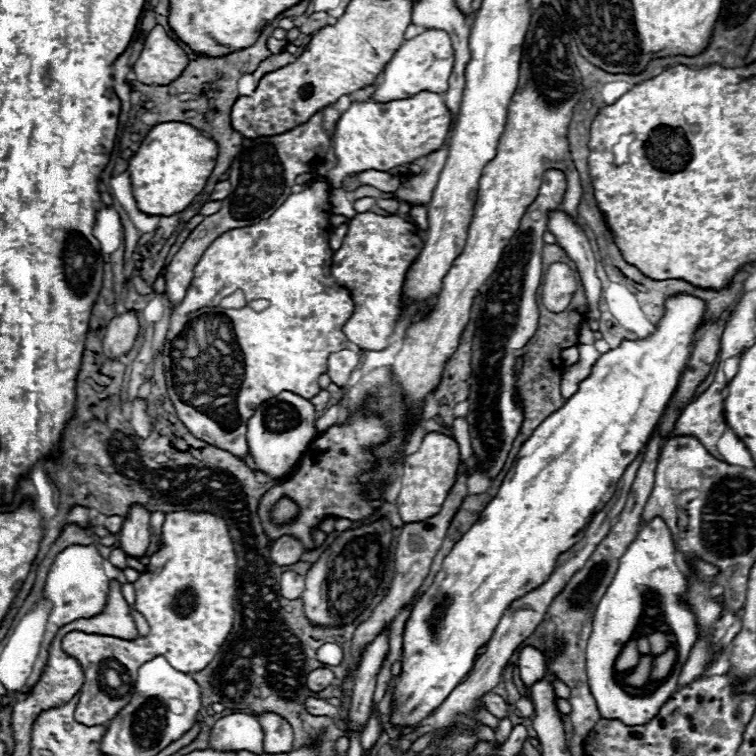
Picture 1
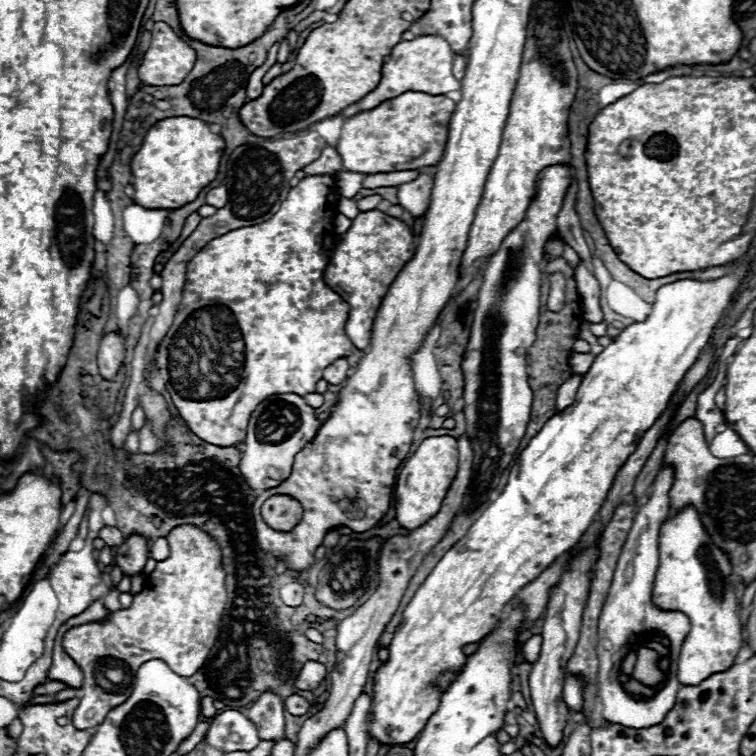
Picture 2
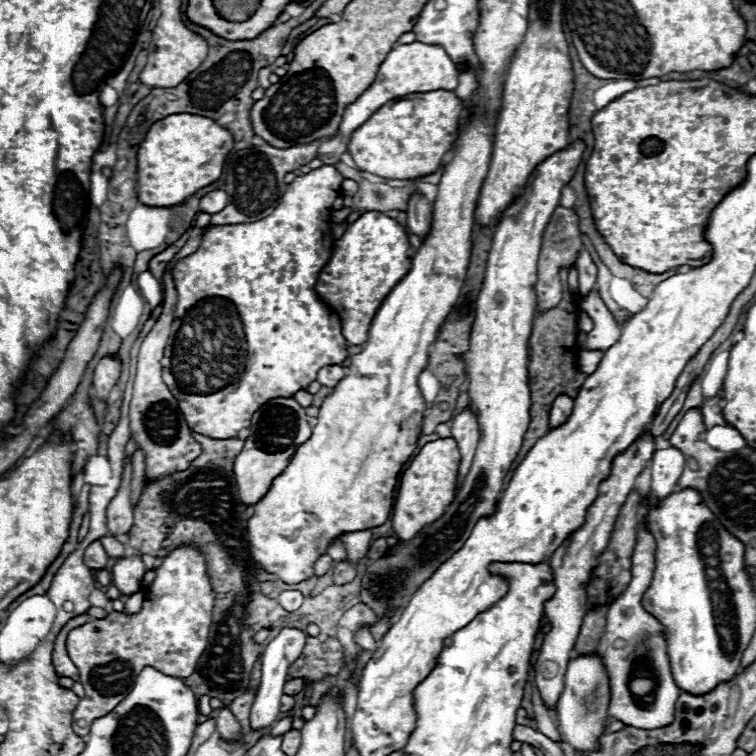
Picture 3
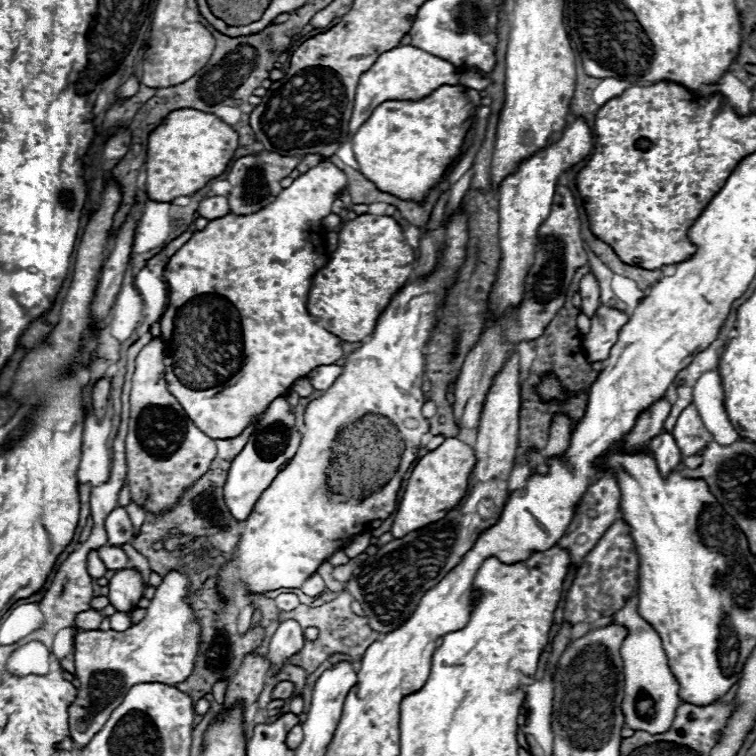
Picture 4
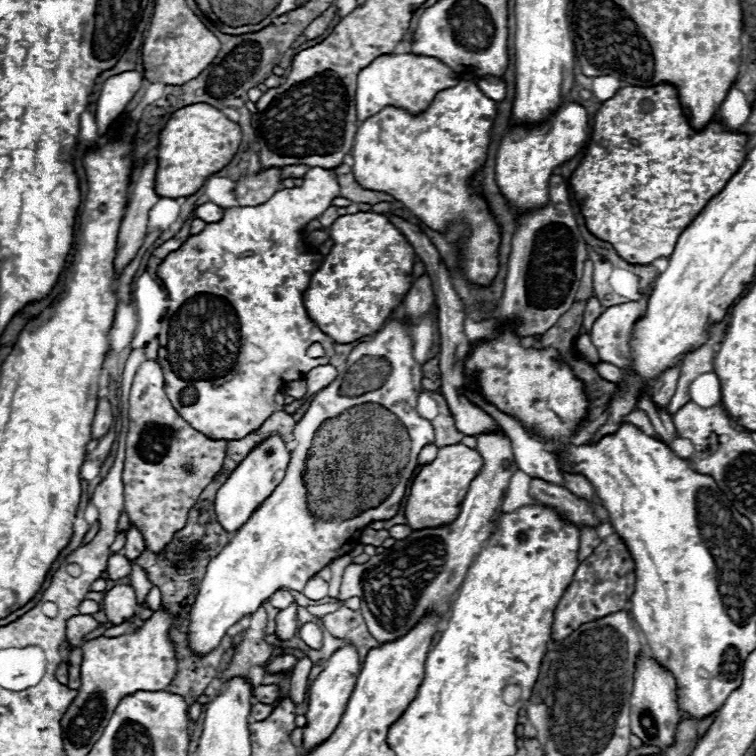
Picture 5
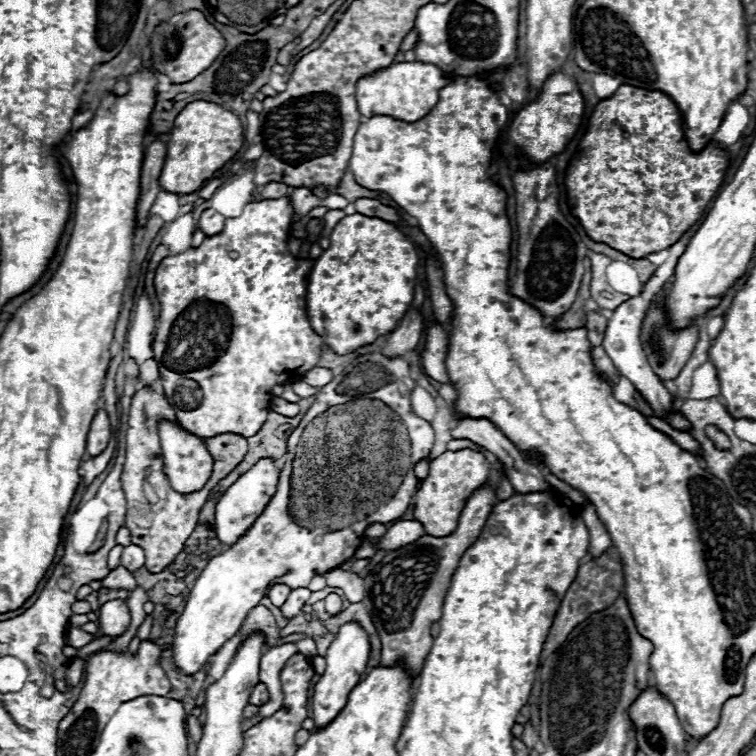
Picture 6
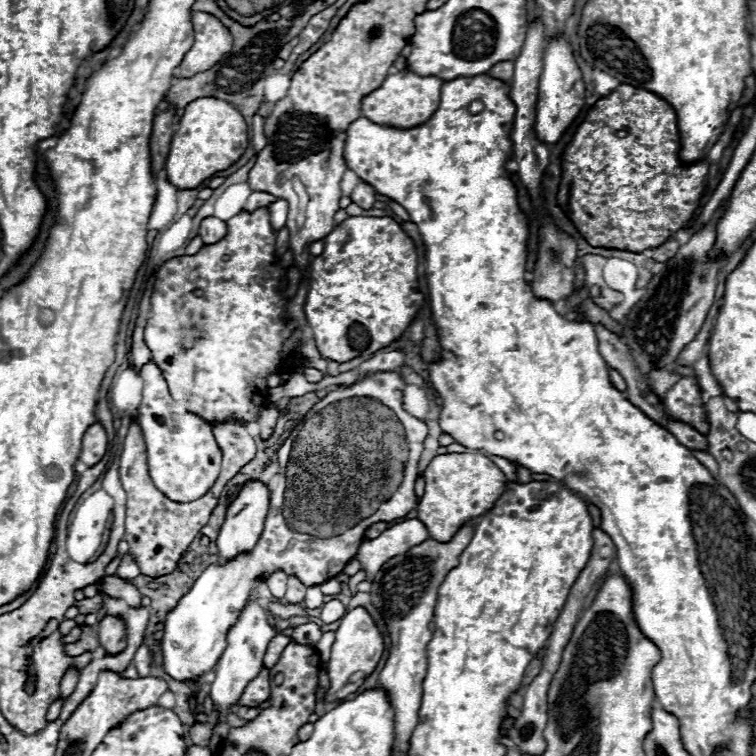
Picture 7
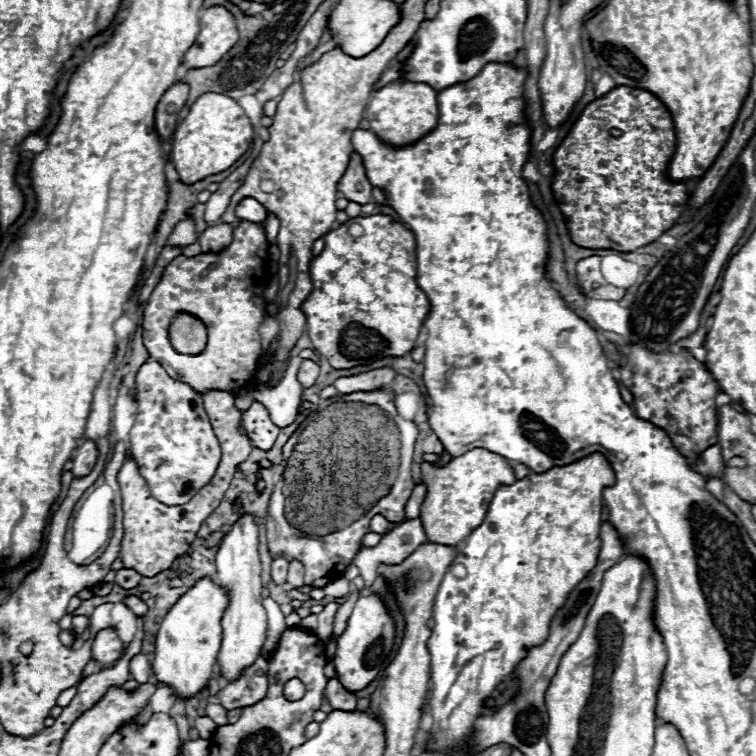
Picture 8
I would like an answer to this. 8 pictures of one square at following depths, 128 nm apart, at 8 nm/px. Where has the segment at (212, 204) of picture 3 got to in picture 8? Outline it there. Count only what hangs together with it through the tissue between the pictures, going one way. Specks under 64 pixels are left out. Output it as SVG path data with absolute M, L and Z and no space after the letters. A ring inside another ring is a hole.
M218 224L218 226L208 226L200 236L198 244L202 252L220 252L232 242L232 226L230 224Z

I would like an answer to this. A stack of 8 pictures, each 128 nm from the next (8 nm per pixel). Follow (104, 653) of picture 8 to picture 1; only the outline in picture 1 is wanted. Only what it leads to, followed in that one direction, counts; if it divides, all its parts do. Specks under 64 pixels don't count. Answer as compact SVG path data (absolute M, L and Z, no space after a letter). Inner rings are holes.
M134 504L120 530L120 548L126 556L142 558L150 546L150 514L140 504Z

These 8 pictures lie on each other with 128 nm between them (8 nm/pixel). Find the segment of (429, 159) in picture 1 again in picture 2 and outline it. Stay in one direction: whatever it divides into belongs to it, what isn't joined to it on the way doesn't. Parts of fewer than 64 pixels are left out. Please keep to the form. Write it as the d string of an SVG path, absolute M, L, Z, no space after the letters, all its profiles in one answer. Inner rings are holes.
M420 174L416 180L402 184L398 188L398 204L410 212L412 218L424 218L428 206L430 206L430 194L432 194L434 178Z

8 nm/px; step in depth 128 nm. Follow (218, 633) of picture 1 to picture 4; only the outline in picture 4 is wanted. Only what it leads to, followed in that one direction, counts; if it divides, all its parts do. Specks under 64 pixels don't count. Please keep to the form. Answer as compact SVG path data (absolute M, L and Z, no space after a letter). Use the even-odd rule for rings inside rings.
M170 572L162 584L156 588L156 594L146 608L146 616L124 632L116 630L90 630L78 632L74 638L74 660L76 676L82 682L78 688L76 700L68 708L70 738L82 750L96 732L106 724L106 720L92 720L92 708L100 716L110 716L112 710L124 700L126 692L134 684L150 682L156 674L158 654L158 682L160 684L178 684L184 682L194 668L194 658L200 642L200 624L194 618L186 598L188 580L178 572Z

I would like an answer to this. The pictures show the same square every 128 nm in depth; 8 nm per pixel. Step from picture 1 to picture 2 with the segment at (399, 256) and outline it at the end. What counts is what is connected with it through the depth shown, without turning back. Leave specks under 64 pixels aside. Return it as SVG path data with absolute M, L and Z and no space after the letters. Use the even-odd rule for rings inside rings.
M380 210L360 212L336 246L334 256L324 272L324 282L350 306L346 336L358 350L364 350L370 344L372 322L380 308L380 302L398 272L414 256L414 250L416 240L412 230L398 218L392 218Z

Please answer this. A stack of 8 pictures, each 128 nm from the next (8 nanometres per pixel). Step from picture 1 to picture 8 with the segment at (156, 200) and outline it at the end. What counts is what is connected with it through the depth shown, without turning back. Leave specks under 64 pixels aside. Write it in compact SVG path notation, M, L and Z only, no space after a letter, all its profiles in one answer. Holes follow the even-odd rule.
M206 92L192 106L188 116L176 126L172 140L172 162L184 184L194 184L206 176L230 168L254 140L254 126L242 106L224 94Z

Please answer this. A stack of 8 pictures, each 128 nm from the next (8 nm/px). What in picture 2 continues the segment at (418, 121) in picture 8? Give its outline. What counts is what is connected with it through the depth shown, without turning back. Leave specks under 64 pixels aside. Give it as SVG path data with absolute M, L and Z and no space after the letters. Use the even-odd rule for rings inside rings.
M418 36L414 40L398 42L392 48L390 56L386 58L386 64L382 66L380 84L362 98L358 112L372 110L380 106L384 100L396 98L408 90L426 92L426 94L446 94L458 90L460 82L452 74L452 60L454 60L454 52L450 50L450 44L440 36ZM326 146L320 158L302 170L304 174L338 174L342 170L342 158L336 152L336 146Z

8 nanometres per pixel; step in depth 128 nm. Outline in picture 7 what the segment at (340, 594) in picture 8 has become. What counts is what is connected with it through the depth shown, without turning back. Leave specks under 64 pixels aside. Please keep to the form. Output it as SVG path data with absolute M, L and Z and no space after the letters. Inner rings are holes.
M336 578L326 580L326 582L320 584L320 590L322 590L322 594L326 594L326 596L336 596L336 594L340 594L340 590L342 590L342 582L336 580Z

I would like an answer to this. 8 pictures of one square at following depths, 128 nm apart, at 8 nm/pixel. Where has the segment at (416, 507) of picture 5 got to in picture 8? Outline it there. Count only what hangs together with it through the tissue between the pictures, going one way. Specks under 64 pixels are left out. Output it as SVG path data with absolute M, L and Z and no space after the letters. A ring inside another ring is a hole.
M472 448L458 458L452 458L444 468L436 468L430 462L422 462L422 482L428 488L428 496L422 504L420 520L424 524L430 542L456 546L472 532L472 528L484 522L490 500L500 484L512 484L516 480L508 460L486 448Z

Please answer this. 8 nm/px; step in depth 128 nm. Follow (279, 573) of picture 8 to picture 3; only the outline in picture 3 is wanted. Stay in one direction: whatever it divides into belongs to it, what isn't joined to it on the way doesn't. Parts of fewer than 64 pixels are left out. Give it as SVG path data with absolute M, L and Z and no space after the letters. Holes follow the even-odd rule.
M284 590L284 592L280 592L280 596L278 596L278 604L280 604L284 610L288 610L288 612L298 610L298 608L302 606L302 600L304 600L304 596L302 596L302 592L298 592L298 590Z

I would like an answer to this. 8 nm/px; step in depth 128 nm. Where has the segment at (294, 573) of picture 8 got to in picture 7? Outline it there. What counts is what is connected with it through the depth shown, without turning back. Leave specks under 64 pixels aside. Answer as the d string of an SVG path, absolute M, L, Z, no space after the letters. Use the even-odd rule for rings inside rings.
M290 576L288 578L288 590L286 590L286 600L288 602L302 602L306 596L306 586L296 578L296 576Z

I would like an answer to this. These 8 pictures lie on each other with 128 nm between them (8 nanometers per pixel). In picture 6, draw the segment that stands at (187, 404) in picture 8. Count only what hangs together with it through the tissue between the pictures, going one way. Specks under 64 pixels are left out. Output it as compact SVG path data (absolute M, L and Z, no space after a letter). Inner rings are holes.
M148 358L148 360L144 360L142 364L140 364L140 382L146 386L154 386L156 382L158 382L158 378L160 378L160 372L158 372L158 362L156 360L152 360L152 358ZM168 420L158 422L158 436L160 436L160 444L162 444L164 474L166 474L168 482L172 484L172 488L180 494L198 492L200 488L204 488L204 484L212 476L212 468L214 468L214 458L210 456L206 444L204 444L204 438L200 438L200 436L184 430L180 424L174 424Z

